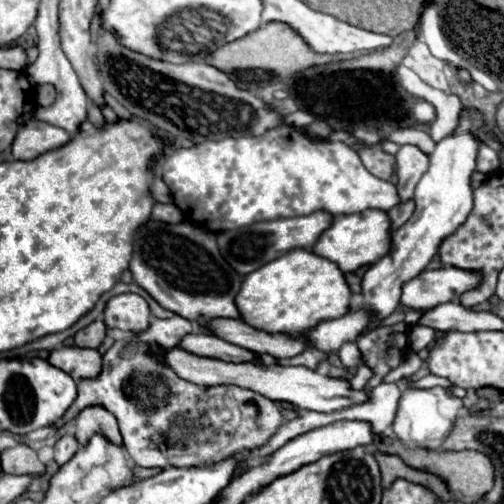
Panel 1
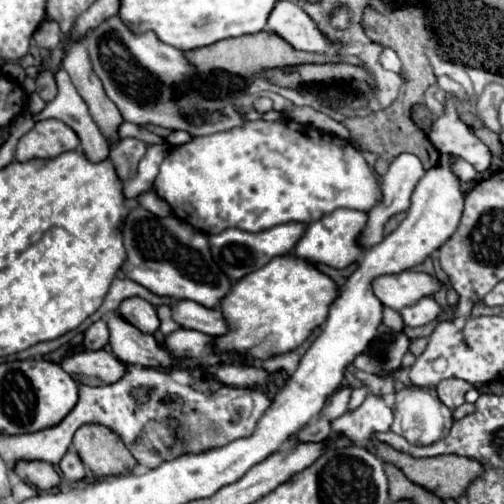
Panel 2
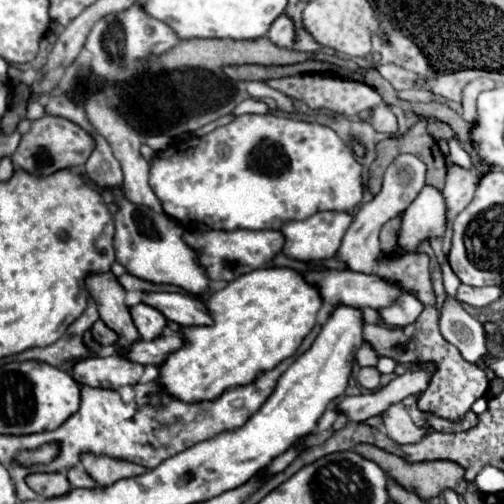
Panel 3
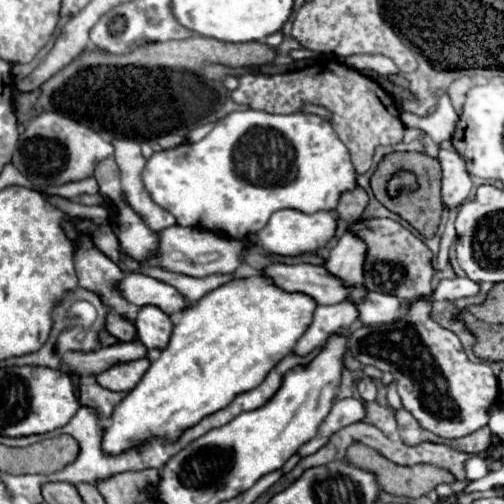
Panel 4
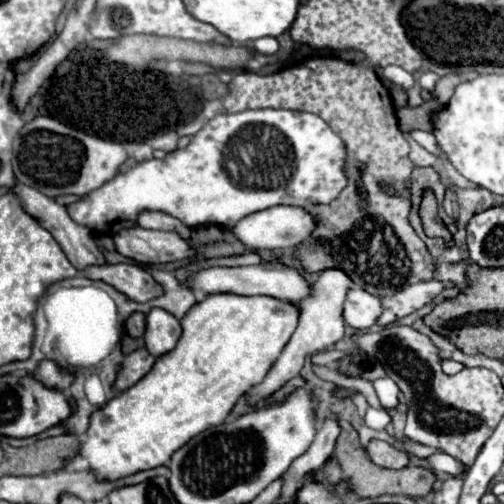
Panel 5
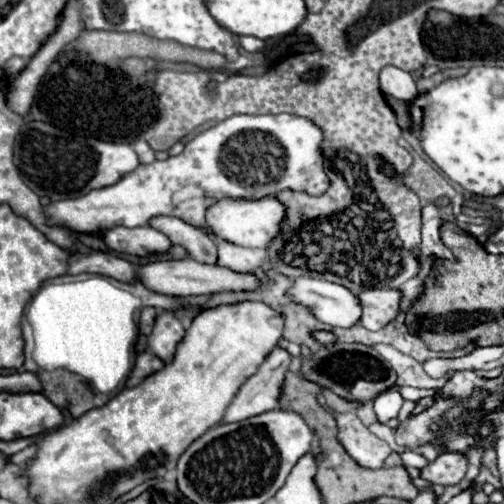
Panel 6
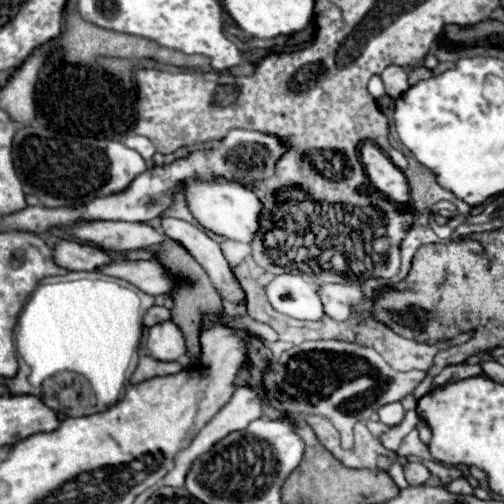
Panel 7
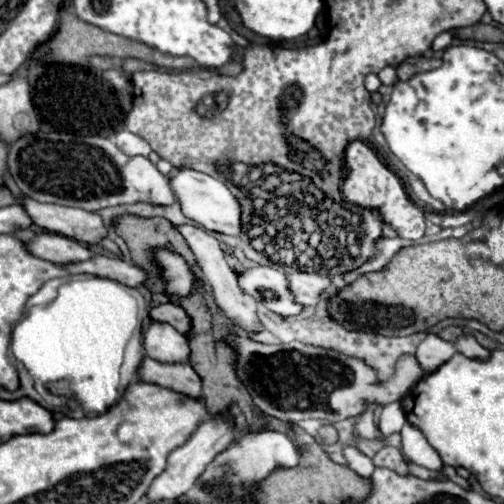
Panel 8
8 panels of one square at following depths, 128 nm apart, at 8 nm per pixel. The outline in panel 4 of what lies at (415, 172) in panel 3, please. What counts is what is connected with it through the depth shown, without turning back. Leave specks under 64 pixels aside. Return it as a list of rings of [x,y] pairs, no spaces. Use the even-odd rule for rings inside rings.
[[[404,172],[404,174],[396,174],[392,180],[390,180],[390,196],[394,196],[398,192],[398,188],[414,188],[416,186],[416,180],[414,180],[414,174],[410,172]],[[346,232],[338,240],[338,244],[332,248],[330,258],[324,266],[332,276],[340,278],[340,282],[344,286],[348,286],[348,288],[362,286],[362,282],[364,282],[364,276],[362,276],[364,256],[366,256],[366,244],[358,236]]]

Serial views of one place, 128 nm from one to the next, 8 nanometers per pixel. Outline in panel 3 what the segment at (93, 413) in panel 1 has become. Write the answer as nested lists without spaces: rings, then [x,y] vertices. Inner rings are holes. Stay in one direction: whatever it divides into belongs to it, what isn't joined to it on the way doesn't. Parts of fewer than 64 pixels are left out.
[[[92,454],[82,456],[82,466],[102,488],[106,488],[108,484],[114,484],[116,480],[134,478],[134,476],[140,476],[146,472],[146,468],[138,466],[138,464],[114,460],[114,458],[106,458],[106,456],[92,456]]]

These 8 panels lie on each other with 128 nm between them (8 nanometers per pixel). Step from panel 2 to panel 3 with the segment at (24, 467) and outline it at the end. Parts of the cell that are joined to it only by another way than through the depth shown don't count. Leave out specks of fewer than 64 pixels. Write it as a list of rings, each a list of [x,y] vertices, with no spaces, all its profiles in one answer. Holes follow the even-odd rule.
[[[30,474],[26,478],[28,486],[42,498],[56,498],[56,496],[64,496],[70,492],[70,484],[64,478],[64,474]]]

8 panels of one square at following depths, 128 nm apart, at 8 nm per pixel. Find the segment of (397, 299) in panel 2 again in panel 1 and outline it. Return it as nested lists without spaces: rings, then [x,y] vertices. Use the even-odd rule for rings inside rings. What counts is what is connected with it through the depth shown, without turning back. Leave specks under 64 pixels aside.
[[[452,266],[424,270],[416,278],[402,284],[400,304],[422,312],[444,302],[456,302],[462,292],[480,286],[480,282],[480,272],[466,272]]]

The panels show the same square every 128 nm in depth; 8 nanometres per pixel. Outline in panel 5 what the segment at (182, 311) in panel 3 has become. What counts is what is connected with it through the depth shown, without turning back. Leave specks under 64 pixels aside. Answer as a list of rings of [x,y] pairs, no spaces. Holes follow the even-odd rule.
[[[100,264],[84,268],[82,276],[112,284],[116,290],[124,292],[128,298],[136,302],[152,300],[162,292],[160,284],[156,284],[154,278],[136,264]]]

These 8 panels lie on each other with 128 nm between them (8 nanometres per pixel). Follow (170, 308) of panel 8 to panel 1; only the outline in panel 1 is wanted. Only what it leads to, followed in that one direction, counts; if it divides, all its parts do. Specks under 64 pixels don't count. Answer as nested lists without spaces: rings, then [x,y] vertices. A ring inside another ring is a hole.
[[[94,320],[90,326],[76,332],[74,342],[80,348],[98,348],[106,336],[106,324],[102,320]]]

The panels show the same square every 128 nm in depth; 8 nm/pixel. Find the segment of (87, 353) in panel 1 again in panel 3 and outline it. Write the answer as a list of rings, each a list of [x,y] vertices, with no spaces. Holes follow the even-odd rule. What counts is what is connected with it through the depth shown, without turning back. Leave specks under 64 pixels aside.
[[[106,356],[106,358],[78,360],[72,370],[72,376],[76,382],[86,386],[118,390],[120,386],[126,384],[132,386],[138,384],[142,372],[144,372],[142,364],[136,364],[120,356]]]

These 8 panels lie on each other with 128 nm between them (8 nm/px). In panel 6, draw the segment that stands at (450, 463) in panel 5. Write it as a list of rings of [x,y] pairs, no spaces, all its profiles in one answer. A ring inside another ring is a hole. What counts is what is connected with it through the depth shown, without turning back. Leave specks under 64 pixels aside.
[[[410,450],[402,452],[400,458],[402,458],[402,464],[404,464],[406,468],[408,468],[408,466],[412,466],[412,468],[424,468],[424,466],[428,464],[428,460],[426,460],[424,456],[420,456],[420,454],[416,454],[416,452],[410,452]]]

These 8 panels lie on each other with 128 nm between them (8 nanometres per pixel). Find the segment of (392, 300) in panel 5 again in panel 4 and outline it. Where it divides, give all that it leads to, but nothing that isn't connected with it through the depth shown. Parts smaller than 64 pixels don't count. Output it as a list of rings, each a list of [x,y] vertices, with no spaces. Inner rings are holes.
[[[454,276],[454,278],[446,278],[446,280],[440,280],[434,290],[430,292],[430,296],[416,296],[412,300],[402,300],[400,302],[400,310],[406,312],[414,302],[418,300],[456,300],[456,298],[464,298],[464,296],[472,296],[472,294],[478,294],[478,284],[468,280],[468,278],[460,278],[460,276]]]

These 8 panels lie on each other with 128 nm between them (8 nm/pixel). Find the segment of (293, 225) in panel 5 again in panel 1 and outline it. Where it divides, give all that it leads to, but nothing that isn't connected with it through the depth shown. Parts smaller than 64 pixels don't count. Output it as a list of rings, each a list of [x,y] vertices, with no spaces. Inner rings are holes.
[[[380,210],[336,216],[332,220],[330,228],[326,228],[318,236],[316,244],[312,246],[314,254],[328,258],[338,268],[342,268],[342,272],[354,272],[360,266],[372,264],[372,262],[380,260],[380,256],[384,256],[384,252],[388,252],[388,250],[390,250],[390,220]]]

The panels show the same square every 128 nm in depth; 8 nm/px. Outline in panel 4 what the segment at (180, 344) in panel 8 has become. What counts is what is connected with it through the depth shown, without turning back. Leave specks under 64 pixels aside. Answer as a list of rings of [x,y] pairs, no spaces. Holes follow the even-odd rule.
[[[144,306],[138,312],[138,318],[134,320],[138,338],[148,350],[164,350],[168,346],[170,334],[172,334],[172,320],[166,312],[162,312],[156,306]]]

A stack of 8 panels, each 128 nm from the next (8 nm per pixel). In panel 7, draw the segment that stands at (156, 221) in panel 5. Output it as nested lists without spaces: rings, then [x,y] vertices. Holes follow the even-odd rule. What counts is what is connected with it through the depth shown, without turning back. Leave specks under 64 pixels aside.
[[[164,218],[162,230],[168,238],[180,242],[196,258],[196,262],[206,270],[206,274],[210,276],[214,288],[220,292],[222,298],[226,298],[232,304],[246,302],[246,292],[242,290],[230,264],[226,262],[218,242],[208,238],[206,232],[200,230],[198,226],[176,218]]]

